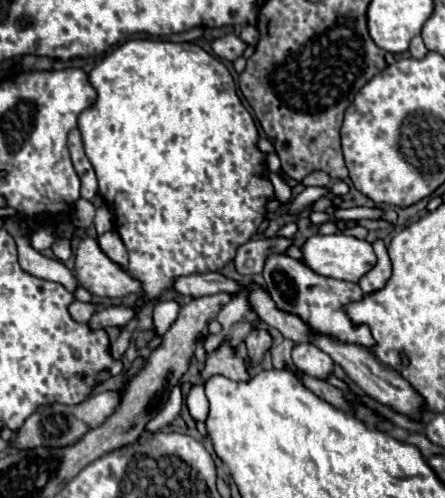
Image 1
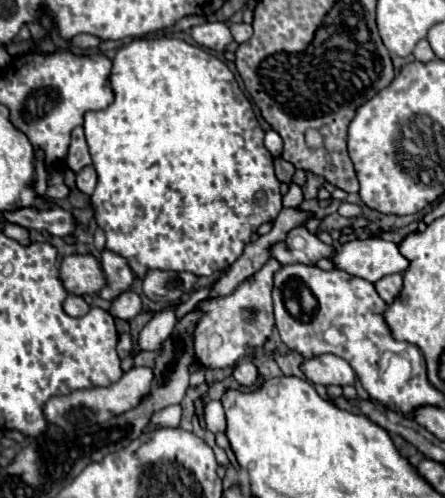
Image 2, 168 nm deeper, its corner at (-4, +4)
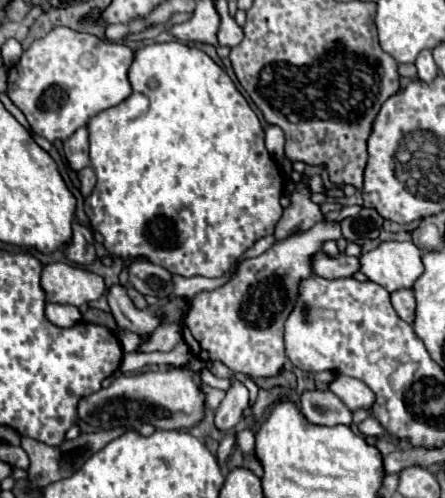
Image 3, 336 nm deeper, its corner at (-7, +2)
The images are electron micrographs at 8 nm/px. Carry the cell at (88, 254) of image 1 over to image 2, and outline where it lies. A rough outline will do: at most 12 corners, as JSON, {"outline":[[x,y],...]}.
{"outline":[[90,254],[66,256],[60,282],[74,296],[92,296],[106,286]]}

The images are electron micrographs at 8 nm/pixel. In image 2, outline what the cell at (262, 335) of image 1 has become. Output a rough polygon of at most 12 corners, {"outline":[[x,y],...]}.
{"outline":[[246,356],[232,372],[232,378],[250,388],[258,380],[258,368]]}

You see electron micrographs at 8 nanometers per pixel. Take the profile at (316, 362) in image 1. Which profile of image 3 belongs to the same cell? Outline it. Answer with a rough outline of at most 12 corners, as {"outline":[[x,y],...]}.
{"outline":[[335,374],[329,390],[349,410],[369,408],[375,394],[357,378]]}

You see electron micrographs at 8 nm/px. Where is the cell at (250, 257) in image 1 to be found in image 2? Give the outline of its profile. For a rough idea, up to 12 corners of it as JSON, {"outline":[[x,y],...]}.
{"outline":[[294,228],[272,246],[280,264],[316,266],[334,258],[336,246],[306,228]]}

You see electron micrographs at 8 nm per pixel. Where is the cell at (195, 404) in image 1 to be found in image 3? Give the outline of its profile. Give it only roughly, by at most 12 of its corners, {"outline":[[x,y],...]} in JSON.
{"outline":[[237,430],[235,440],[245,454],[255,456],[251,430]]}

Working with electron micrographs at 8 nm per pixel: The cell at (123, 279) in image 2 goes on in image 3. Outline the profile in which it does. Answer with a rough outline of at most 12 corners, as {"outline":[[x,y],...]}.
{"outline":[[125,286],[107,290],[119,330],[149,336],[159,326],[153,312],[137,310]]}

